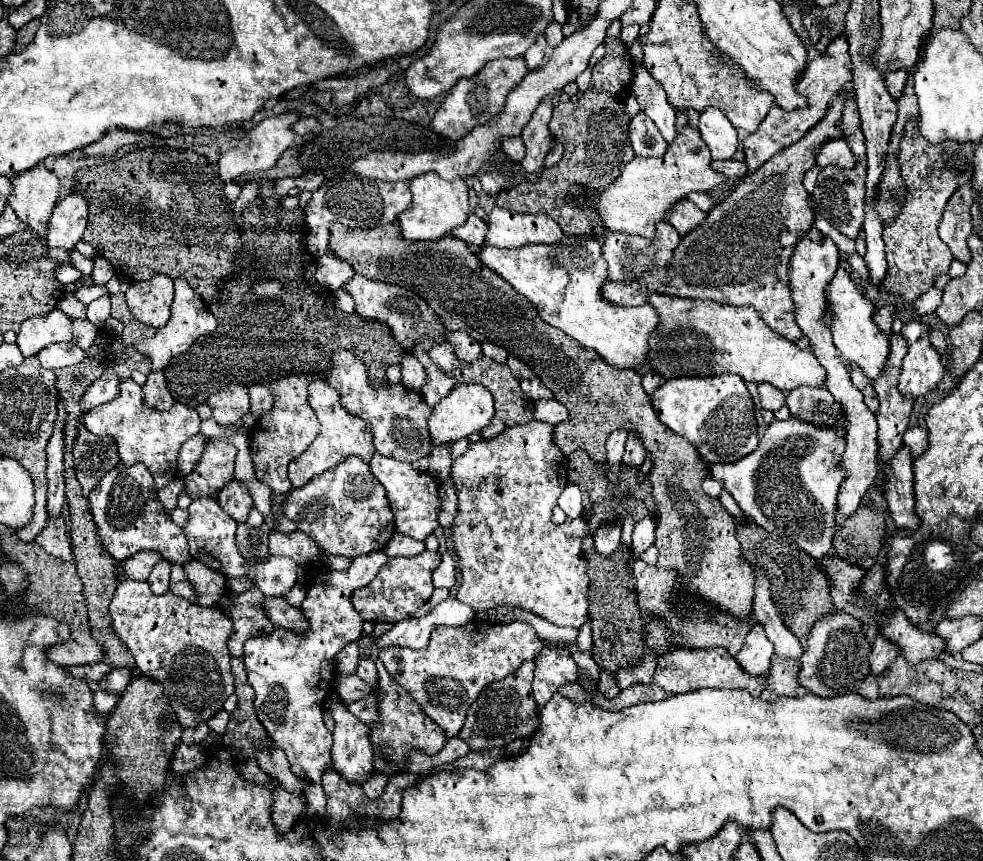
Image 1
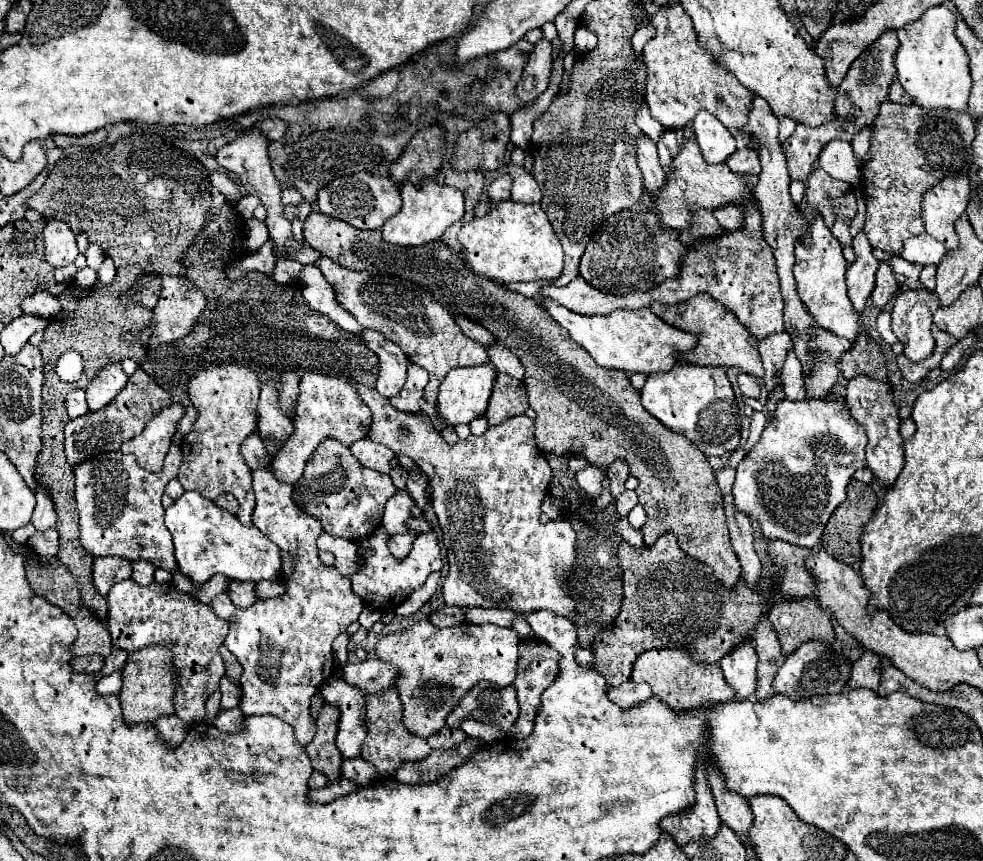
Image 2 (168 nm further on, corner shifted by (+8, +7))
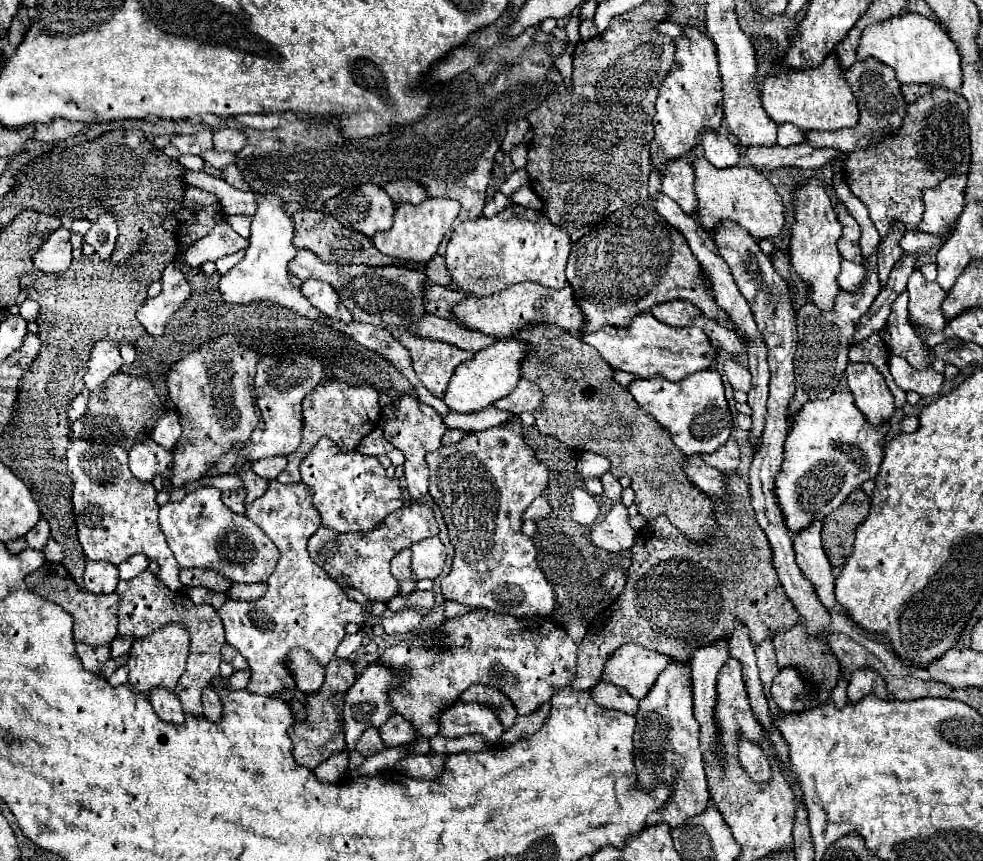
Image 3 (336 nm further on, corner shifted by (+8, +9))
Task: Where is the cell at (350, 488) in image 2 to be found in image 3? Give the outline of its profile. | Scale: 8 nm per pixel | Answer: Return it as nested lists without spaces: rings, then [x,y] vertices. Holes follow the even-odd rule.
[[[320,438],[318,444],[300,464],[302,482],[312,490],[312,504],[322,516],[322,526],[336,532],[368,532],[374,530],[392,510],[404,506],[404,498],[396,480],[386,478],[378,458],[362,456],[352,450],[344,454],[330,438]]]

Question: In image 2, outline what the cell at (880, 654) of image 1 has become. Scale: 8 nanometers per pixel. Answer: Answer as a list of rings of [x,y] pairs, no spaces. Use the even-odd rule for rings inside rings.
[[[864,650],[864,654],[852,666],[852,676],[848,684],[850,688],[876,690],[878,682],[880,682],[880,656],[870,650]]]

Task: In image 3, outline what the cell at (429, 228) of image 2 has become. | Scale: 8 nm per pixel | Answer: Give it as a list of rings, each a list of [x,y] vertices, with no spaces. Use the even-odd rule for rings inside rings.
[[[426,198],[420,206],[400,204],[394,210],[394,226],[388,232],[378,232],[372,238],[374,246],[390,258],[406,260],[412,264],[428,264],[432,260],[432,256],[436,254],[442,238],[450,230],[452,222],[456,220],[458,210],[460,210],[460,204],[456,200],[448,200],[448,198],[434,198],[434,200]]]

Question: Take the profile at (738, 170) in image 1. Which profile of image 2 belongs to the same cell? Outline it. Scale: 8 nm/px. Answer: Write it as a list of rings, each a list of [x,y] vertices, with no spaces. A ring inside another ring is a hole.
[[[748,148],[736,150],[732,156],[728,156],[726,164],[734,174],[758,174],[760,172],[758,154]]]

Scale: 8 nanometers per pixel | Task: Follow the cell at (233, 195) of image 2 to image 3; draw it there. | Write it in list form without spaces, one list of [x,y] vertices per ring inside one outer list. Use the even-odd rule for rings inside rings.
[[[178,156],[176,160],[178,160],[178,164],[182,164],[188,170],[202,170],[204,168],[204,162],[200,156]]]

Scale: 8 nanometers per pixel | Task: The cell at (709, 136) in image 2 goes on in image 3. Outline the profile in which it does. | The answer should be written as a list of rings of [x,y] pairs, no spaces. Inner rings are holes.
[[[718,132],[702,134],[702,146],[704,146],[706,160],[712,162],[716,168],[732,168],[740,160],[738,148]]]

